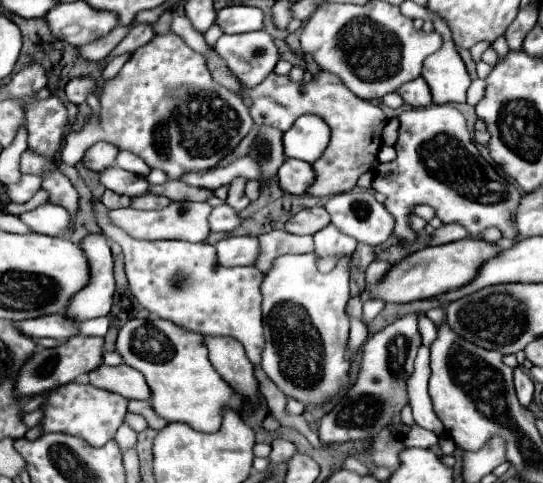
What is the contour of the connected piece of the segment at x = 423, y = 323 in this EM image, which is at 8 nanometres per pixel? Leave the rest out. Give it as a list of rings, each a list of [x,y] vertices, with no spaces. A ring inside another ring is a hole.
[[[425,314],[419,316],[419,332],[423,336],[423,346],[431,346],[437,338],[437,326]]]

